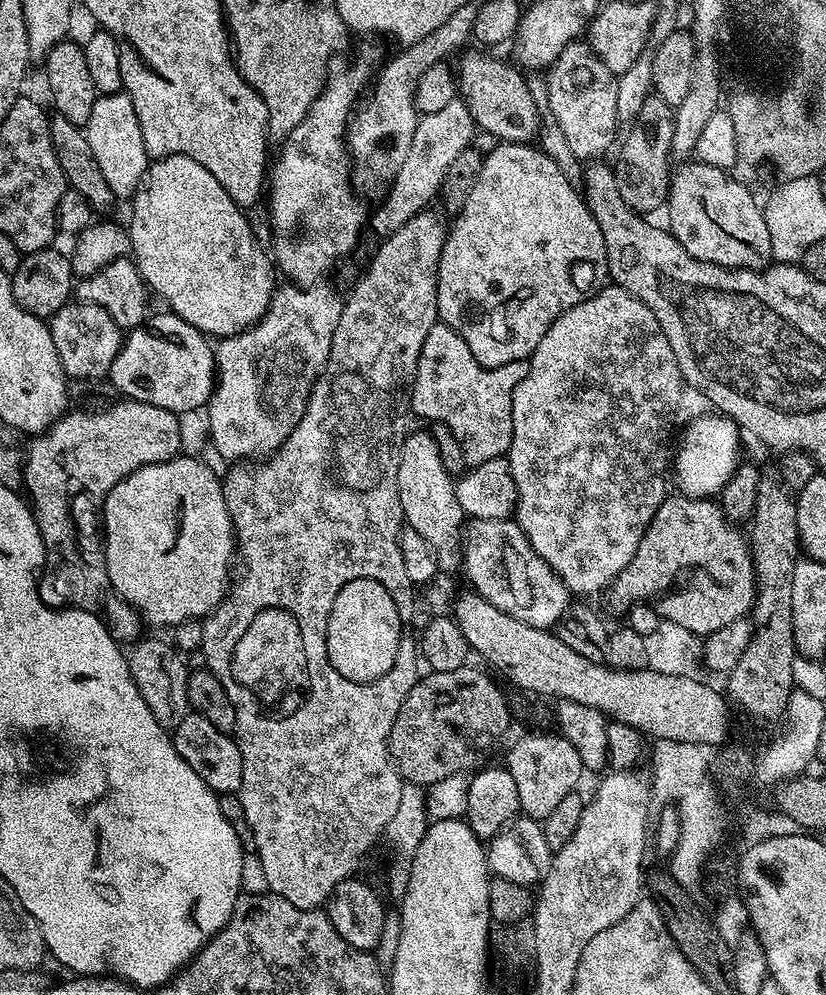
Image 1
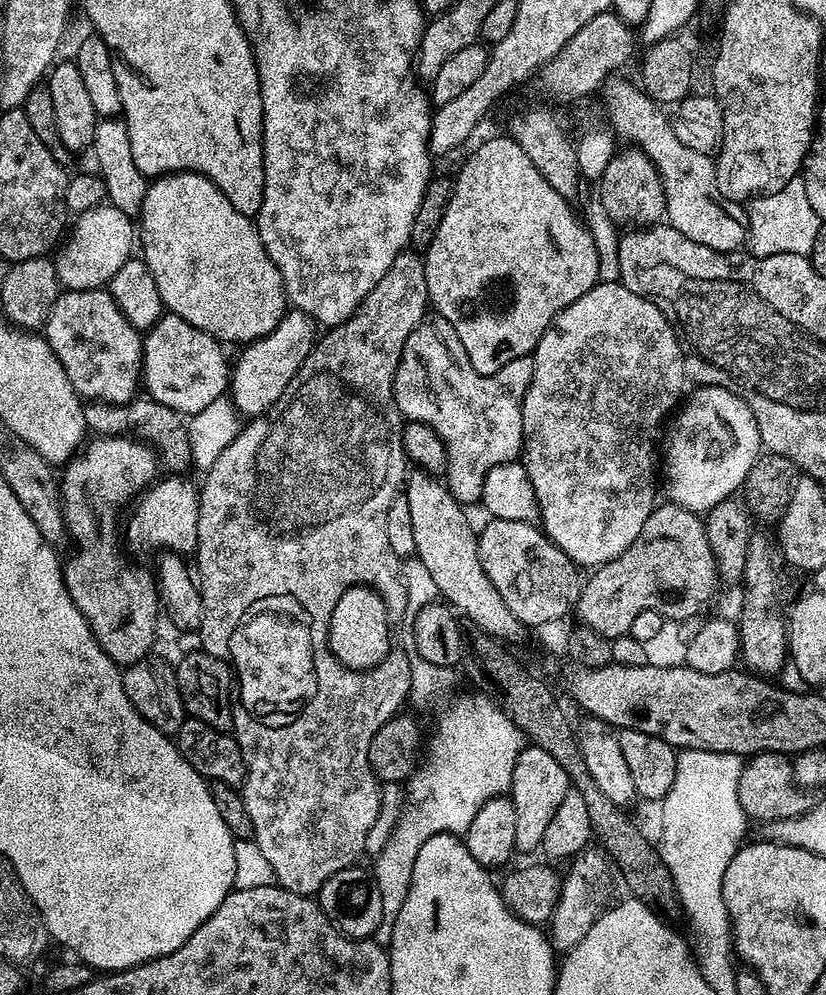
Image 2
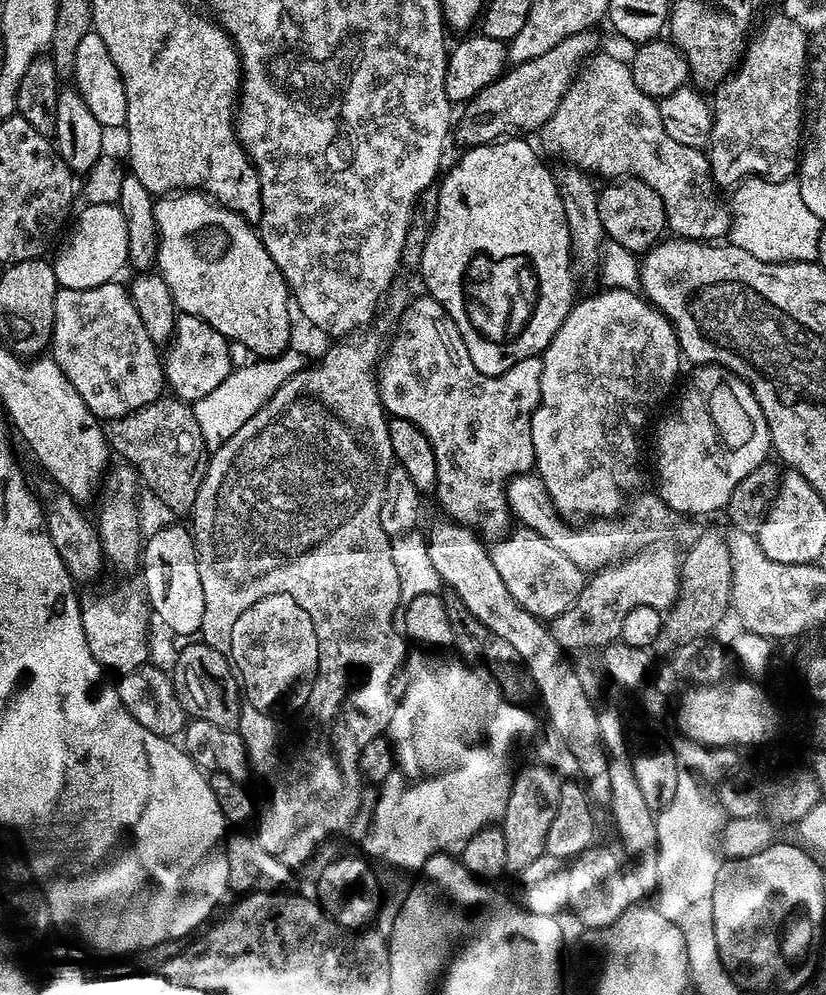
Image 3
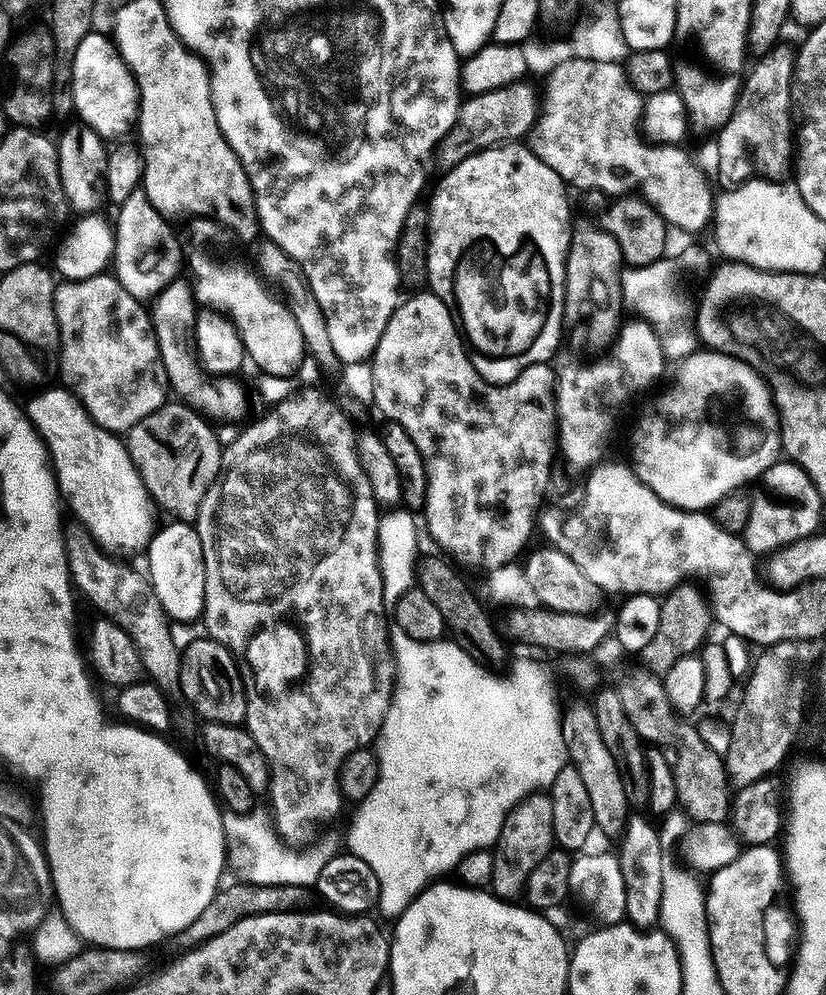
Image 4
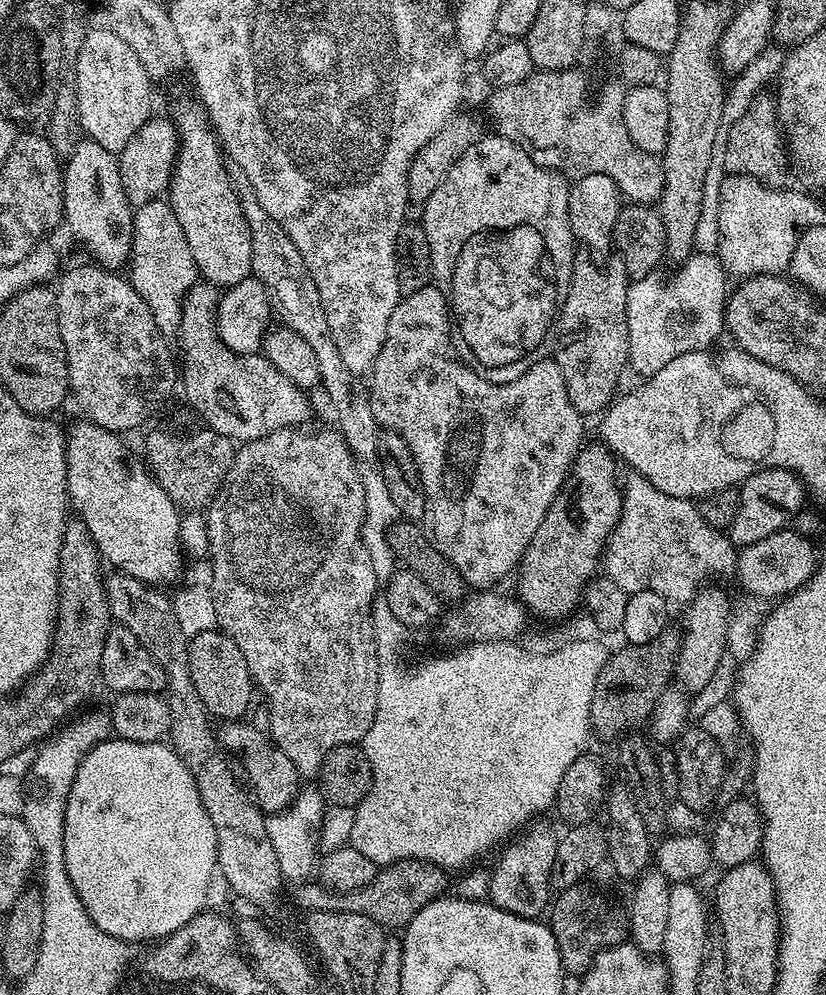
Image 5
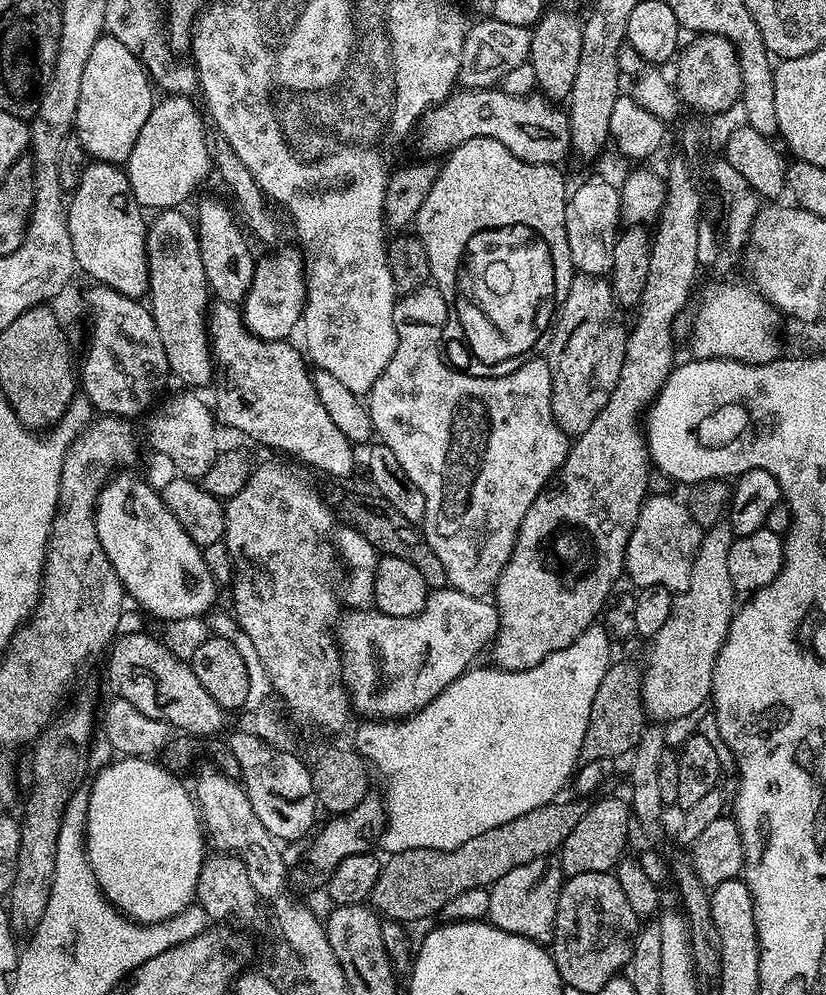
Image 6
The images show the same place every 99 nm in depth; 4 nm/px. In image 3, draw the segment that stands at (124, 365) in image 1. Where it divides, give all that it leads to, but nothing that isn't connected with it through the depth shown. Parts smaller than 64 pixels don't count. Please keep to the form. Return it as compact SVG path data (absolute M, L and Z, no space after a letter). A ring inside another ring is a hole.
M177 315L175 333L167 345L166 355L162 360L164 379L170 392L172 388L171 395L178 400L194 402L210 394L214 386L222 386L222 382L232 373L234 367L228 348L230 348L228 339L218 330L211 328L206 321L196 316Z

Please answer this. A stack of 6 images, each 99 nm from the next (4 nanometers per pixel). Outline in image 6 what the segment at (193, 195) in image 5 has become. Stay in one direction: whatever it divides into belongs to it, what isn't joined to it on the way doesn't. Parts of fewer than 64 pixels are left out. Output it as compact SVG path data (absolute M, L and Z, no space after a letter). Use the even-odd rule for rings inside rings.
M216 200L202 201L200 209L197 210L196 216L194 215L194 223L196 234L200 237L202 270L206 270L209 293L217 301L240 306L243 305L246 294L250 290L256 260L251 250L248 249L249 237L242 231L233 209L228 204L227 206L219 204Z

